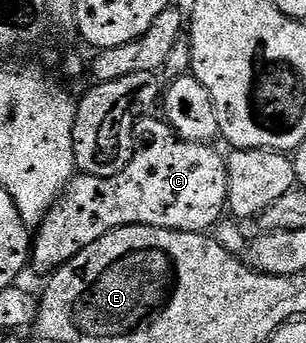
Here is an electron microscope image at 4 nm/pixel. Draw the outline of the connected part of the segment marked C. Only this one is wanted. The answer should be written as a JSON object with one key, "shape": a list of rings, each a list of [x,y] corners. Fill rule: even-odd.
{"shape":[[[167,131],[146,141],[117,176],[103,180],[100,176],[77,175],[67,185],[62,199],[39,221],[40,233],[36,232],[31,241],[32,268],[51,273],[60,267],[56,260],[64,264],[93,241],[122,226],[144,224],[176,234],[204,234],[219,222],[228,203],[226,160],[207,143],[182,140],[175,131]]]}

